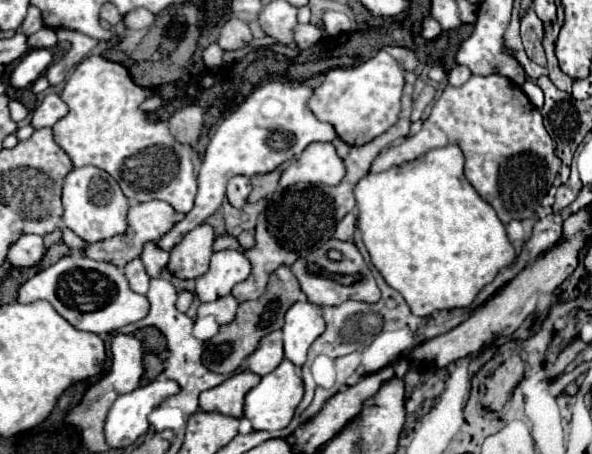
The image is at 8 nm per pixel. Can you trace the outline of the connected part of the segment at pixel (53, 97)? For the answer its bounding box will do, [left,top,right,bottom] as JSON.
[31,93,67,129]

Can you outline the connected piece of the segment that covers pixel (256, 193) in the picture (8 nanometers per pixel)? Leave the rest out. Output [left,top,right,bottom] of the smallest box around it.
[249,167,283,201]

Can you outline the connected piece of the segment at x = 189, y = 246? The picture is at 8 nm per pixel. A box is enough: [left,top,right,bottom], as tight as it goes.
[167,225,215,279]

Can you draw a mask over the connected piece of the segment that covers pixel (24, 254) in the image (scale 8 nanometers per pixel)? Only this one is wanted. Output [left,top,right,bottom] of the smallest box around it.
[7,233,45,267]

